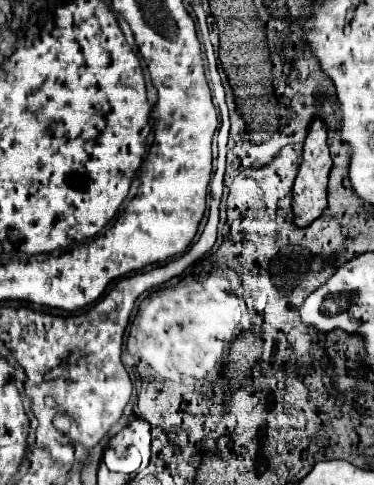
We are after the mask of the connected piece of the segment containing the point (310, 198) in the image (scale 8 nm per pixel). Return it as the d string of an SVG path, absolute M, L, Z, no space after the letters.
M311 122L309 130L307 130L307 138L303 142L299 174L293 184L293 212L295 212L297 226L309 226L327 208L329 170L331 170L331 156L329 156L329 148L327 148L327 130L325 130L325 126L321 126L321 122Z

